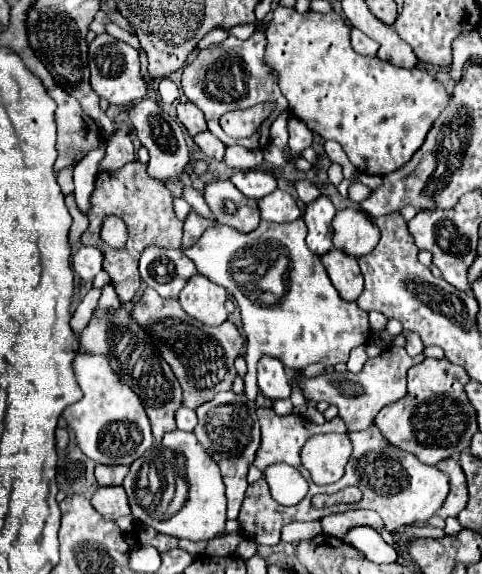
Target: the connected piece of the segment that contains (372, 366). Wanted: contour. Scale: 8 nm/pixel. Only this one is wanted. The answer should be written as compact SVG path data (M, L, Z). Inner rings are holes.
M387 347L379 357L369 359L363 367L361 373L323 373L317 377L295 377L291 379L293 387L299 387L305 395L307 403L317 403L317 401L327 401L329 405L339 407L339 417L347 423L349 431L361 431L367 429L367 425L373 423L375 415L383 405L389 405L393 401L399 401L407 393L407 369L413 365L419 365L425 359L425 355L415 355L409 357L403 347Z

